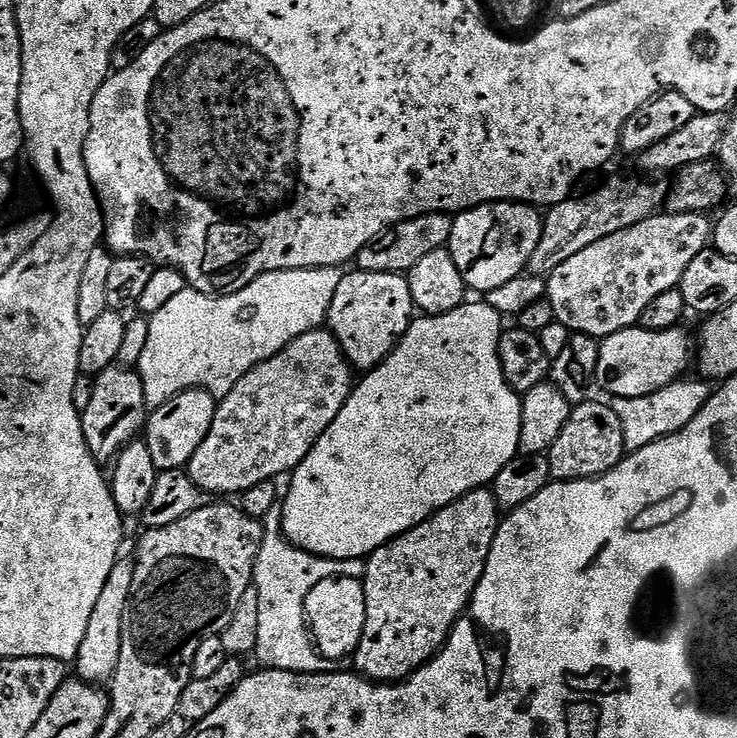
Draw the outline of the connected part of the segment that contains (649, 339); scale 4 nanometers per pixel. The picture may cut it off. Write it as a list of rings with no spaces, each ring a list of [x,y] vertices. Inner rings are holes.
[[[639,326],[627,328],[618,334],[610,334],[603,337],[598,354],[598,370],[596,371],[596,383],[599,391],[609,392],[609,397],[615,398],[642,398],[648,394],[654,394],[666,386],[676,383],[685,375],[684,372],[694,360],[694,340],[683,332],[683,327],[677,326],[670,330],[658,330],[651,332]]]

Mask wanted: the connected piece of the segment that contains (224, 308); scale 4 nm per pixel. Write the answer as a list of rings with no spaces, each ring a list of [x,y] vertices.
[[[291,268],[267,272],[250,286],[238,290],[229,296],[207,296],[194,288],[185,288],[182,294],[176,295],[171,302],[166,302],[149,319],[150,335],[146,338],[146,350],[138,371],[144,383],[144,393],[149,409],[162,406],[170,398],[191,388],[206,388],[217,398],[222,398],[234,390],[234,386],[254,366],[274,358],[294,338],[319,329],[327,321],[330,302],[338,294],[338,282],[342,282],[345,273],[340,268]]]

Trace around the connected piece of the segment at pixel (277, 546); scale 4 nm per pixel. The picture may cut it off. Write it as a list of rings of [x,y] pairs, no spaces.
[[[275,504],[266,514],[262,522],[264,525],[264,537],[262,546],[258,550],[256,565],[252,571],[252,582],[254,585],[254,596],[256,592],[256,656],[261,660],[264,668],[274,670],[286,670],[287,672],[334,672],[338,664],[335,660],[323,660],[312,648],[312,640],[306,631],[304,619],[304,603],[307,595],[314,586],[327,579],[336,577],[360,580],[364,575],[366,567],[364,560],[328,560],[325,556],[315,556],[309,552],[303,552],[295,548],[284,536],[282,526],[283,507]]]

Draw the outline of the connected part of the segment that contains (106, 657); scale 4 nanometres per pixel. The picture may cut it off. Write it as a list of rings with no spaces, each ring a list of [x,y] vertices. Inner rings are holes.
[[[121,558],[116,561],[114,570],[110,570],[110,578],[106,578],[106,586],[94,606],[94,614],[90,614],[90,626],[86,626],[86,638],[82,638],[82,646],[78,646],[78,654],[74,661],[75,675],[86,684],[103,685],[111,681],[116,672],[118,658],[122,654],[122,618],[130,598],[130,586],[134,584],[136,561],[132,558]]]

